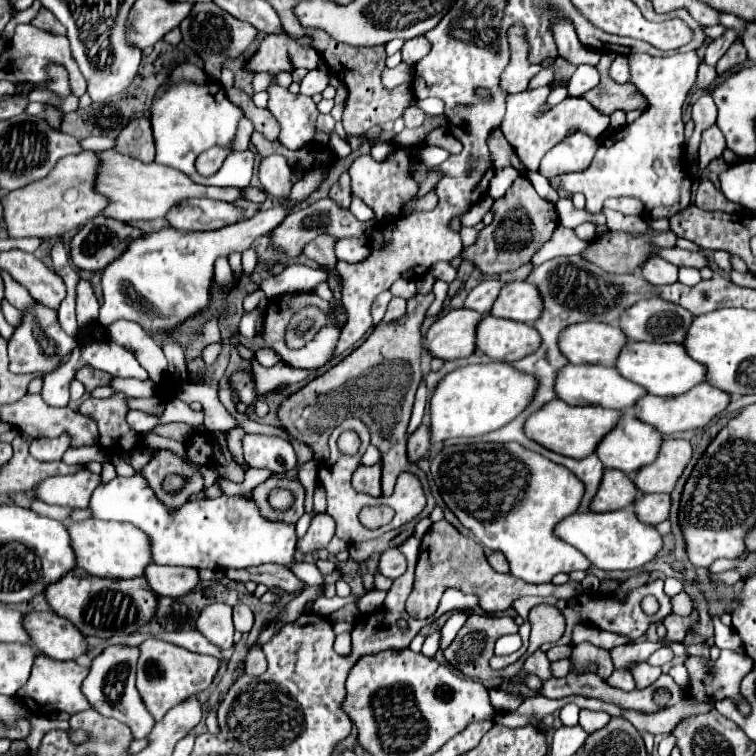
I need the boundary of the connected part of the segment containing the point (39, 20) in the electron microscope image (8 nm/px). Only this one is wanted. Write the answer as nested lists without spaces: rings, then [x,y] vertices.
[[[46,8],[40,10],[40,14],[32,20],[32,24],[40,30],[46,30],[46,32],[52,32],[52,34],[60,34],[64,36],[66,34],[66,28],[56,20],[56,16],[52,16],[52,12],[48,12]]]

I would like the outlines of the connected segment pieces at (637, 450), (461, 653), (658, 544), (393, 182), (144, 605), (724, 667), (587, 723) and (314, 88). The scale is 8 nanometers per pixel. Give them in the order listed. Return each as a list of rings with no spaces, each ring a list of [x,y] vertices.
[[[622,410],[622,420],[610,434],[604,436],[604,440],[596,448],[596,454],[606,468],[614,468],[614,470],[620,470],[620,472],[632,476],[642,466],[648,466],[648,464],[652,464],[652,460],[656,460],[662,442],[664,442],[664,436],[656,428],[640,422],[638,418],[632,418],[632,414],[628,410]]]
[[[472,614],[468,616],[466,624],[458,630],[456,638],[452,640],[452,644],[444,650],[444,658],[456,668],[460,670],[464,676],[468,678],[476,678],[476,680],[488,680],[488,678],[498,678],[498,676],[510,676],[512,672],[504,672],[504,670],[492,670],[490,668],[490,658],[494,656],[494,642],[504,636],[504,634],[516,634],[518,626],[514,622],[514,618],[510,616],[492,616],[492,614]]]
[[[628,508],[616,510],[616,512],[576,512],[570,514],[566,520],[562,520],[556,526],[556,536],[560,536],[566,544],[578,548],[584,552],[588,560],[592,560],[592,566],[600,570],[634,570],[650,560],[654,560],[662,552],[662,536],[656,530],[656,526],[640,524],[636,520],[636,514]]]
[[[396,148],[386,162],[376,162],[372,156],[356,158],[348,170],[352,176],[352,194],[370,206],[380,222],[396,218],[400,214],[400,204],[418,192],[416,182],[410,178],[410,170],[416,160],[416,148]]]
[[[74,568],[66,576],[62,576],[56,584],[46,588],[46,600],[50,608],[58,614],[68,618],[84,636],[122,636],[134,634],[142,628],[142,624],[150,622],[156,614],[156,594],[148,588],[148,580],[132,578],[132,580],[110,580],[90,576],[82,568]]]
[[[722,650],[716,662],[690,656],[686,662],[690,672],[690,696],[702,702],[716,702],[722,698],[734,698],[740,712],[748,714],[748,704],[740,698],[740,680],[752,670],[752,658]]]
[[[580,710],[580,726],[592,734],[608,724],[610,716],[606,712],[594,712],[594,710]]]
[[[310,70],[300,82],[300,94],[312,96],[316,92],[322,92],[326,86],[328,86],[326,70]]]

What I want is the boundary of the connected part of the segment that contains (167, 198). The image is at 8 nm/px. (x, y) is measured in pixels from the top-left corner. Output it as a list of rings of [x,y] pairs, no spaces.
[[[100,152],[100,174],[98,174],[98,192],[108,196],[108,206],[102,212],[104,216],[116,218],[116,220],[150,220],[150,218],[164,218],[168,214],[168,208],[172,204],[180,204],[180,200],[188,198],[216,198],[226,202],[236,202],[238,198],[250,200],[250,202],[262,202],[264,192],[256,186],[248,188],[216,188],[216,186],[200,186],[192,182],[188,176],[184,176],[180,170],[162,166],[162,164],[142,164],[140,160],[134,160],[130,156],[122,156],[118,152]]]

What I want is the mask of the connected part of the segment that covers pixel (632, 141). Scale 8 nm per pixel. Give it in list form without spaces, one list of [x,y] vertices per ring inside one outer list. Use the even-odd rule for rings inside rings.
[[[692,50],[692,52],[662,56],[662,58],[654,58],[650,54],[630,54],[628,62],[630,62],[630,72],[632,72],[632,82],[648,98],[650,108],[638,120],[634,120],[632,124],[626,124],[622,130],[610,132],[602,140],[592,164],[584,172],[562,174],[562,176],[550,180],[550,184],[556,190],[566,190],[570,194],[576,194],[576,192],[584,194],[586,196],[586,210],[590,214],[602,212],[602,204],[604,204],[606,198],[622,194],[622,196],[636,196],[638,200],[642,200],[644,212],[652,220],[672,218],[676,212],[682,212],[692,202],[692,178],[690,178],[688,170],[684,168],[682,106],[686,102],[686,96],[688,96],[692,84],[696,82],[696,72],[698,72],[698,66],[700,66],[702,60]]]

